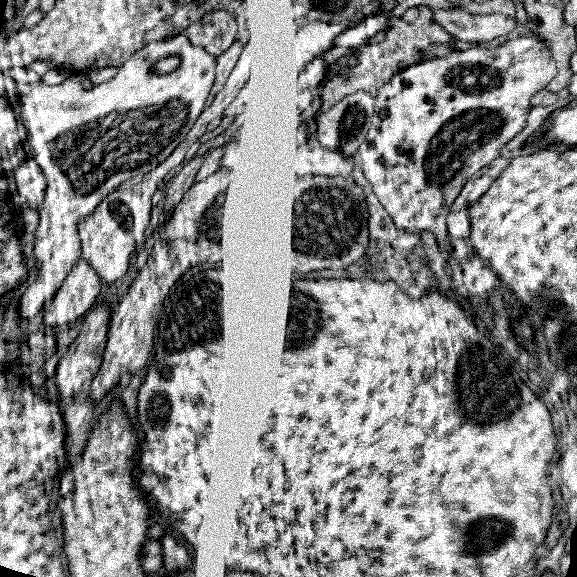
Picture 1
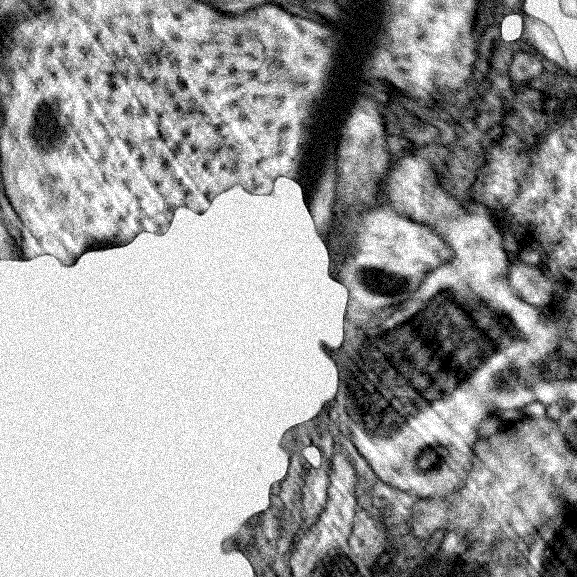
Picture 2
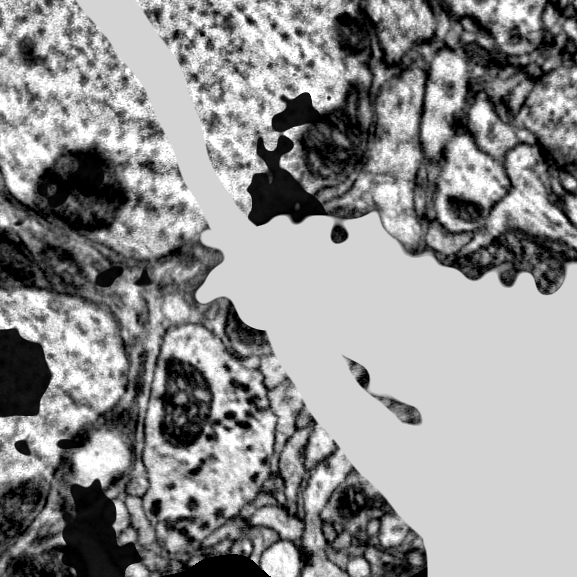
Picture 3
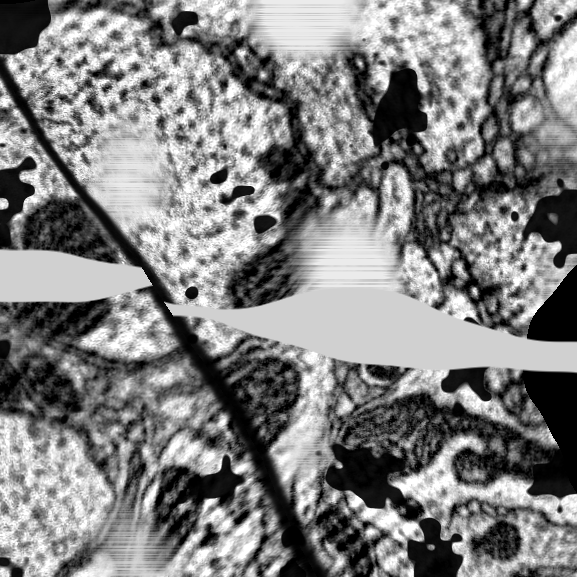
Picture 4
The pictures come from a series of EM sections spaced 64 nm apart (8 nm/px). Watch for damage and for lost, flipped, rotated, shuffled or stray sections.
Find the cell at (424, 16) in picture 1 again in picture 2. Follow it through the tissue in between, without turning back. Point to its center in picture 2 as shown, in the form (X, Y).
(262, 551)

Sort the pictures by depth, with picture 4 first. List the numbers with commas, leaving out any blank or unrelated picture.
4, 3, 2, 1

